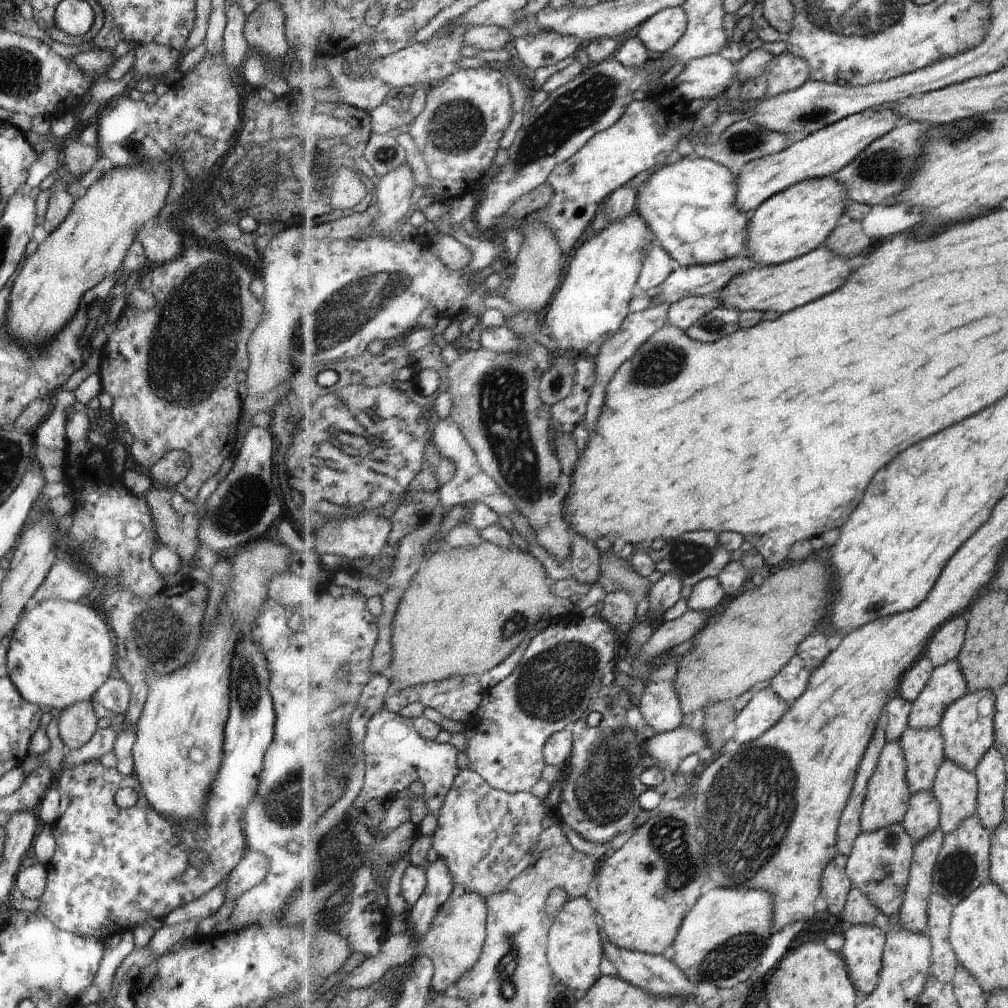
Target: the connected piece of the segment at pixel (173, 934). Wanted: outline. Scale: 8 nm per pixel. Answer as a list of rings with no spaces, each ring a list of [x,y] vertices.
[[[189,919],[187,922],[163,925],[151,935],[146,946],[150,948],[157,957],[163,953],[168,953],[171,946],[178,940],[199,936],[196,929],[196,923],[198,921],[197,919]]]

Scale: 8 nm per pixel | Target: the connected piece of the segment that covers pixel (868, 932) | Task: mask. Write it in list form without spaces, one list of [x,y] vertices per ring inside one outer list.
[[[853,925],[843,935],[846,943],[841,955],[849,963],[854,985],[867,998],[880,984],[886,934],[871,925]]]

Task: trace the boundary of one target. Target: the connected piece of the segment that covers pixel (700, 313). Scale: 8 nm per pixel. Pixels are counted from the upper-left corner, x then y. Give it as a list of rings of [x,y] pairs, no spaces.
[[[690,296],[671,304],[668,310],[670,324],[687,332],[696,325],[706,314],[723,307],[724,302],[717,296]]]

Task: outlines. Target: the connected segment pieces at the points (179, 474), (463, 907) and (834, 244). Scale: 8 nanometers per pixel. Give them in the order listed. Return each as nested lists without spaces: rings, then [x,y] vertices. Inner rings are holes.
[[[171,449],[149,468],[152,484],[173,488],[188,475],[190,469],[189,455],[183,449]]]
[[[455,891],[440,906],[427,934],[415,942],[417,955],[429,957],[433,961],[432,988],[435,991],[444,993],[477,964],[488,936],[488,914],[488,903],[480,894]]]
[[[844,220],[833,231],[825,246],[834,250],[837,255],[852,258],[866,254],[875,245],[874,240],[864,231],[862,222]]]

